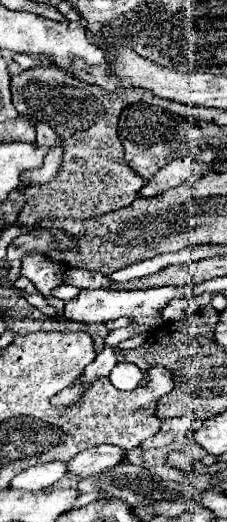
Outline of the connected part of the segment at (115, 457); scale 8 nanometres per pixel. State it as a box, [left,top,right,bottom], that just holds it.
[67,444,129,478]

